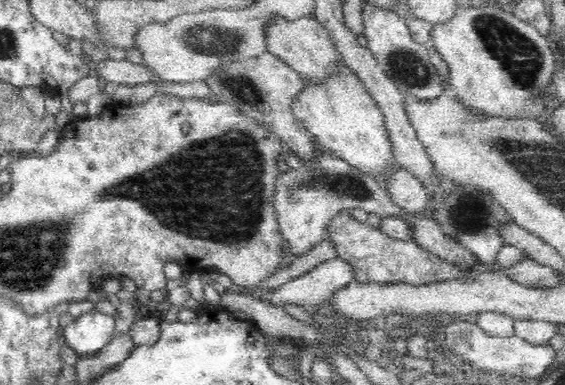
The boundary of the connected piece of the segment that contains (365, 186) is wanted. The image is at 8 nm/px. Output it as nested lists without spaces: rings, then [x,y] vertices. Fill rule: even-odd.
[[[324,151],[317,155],[317,159],[311,165],[303,164],[296,170],[289,168],[285,173],[279,173],[275,183],[275,202],[279,226],[285,238],[284,245],[289,243],[291,253],[298,256],[327,239],[328,221],[335,213],[374,213],[382,219],[403,219],[408,223],[417,217],[398,207],[382,182],[375,177],[357,171],[342,159]]]

